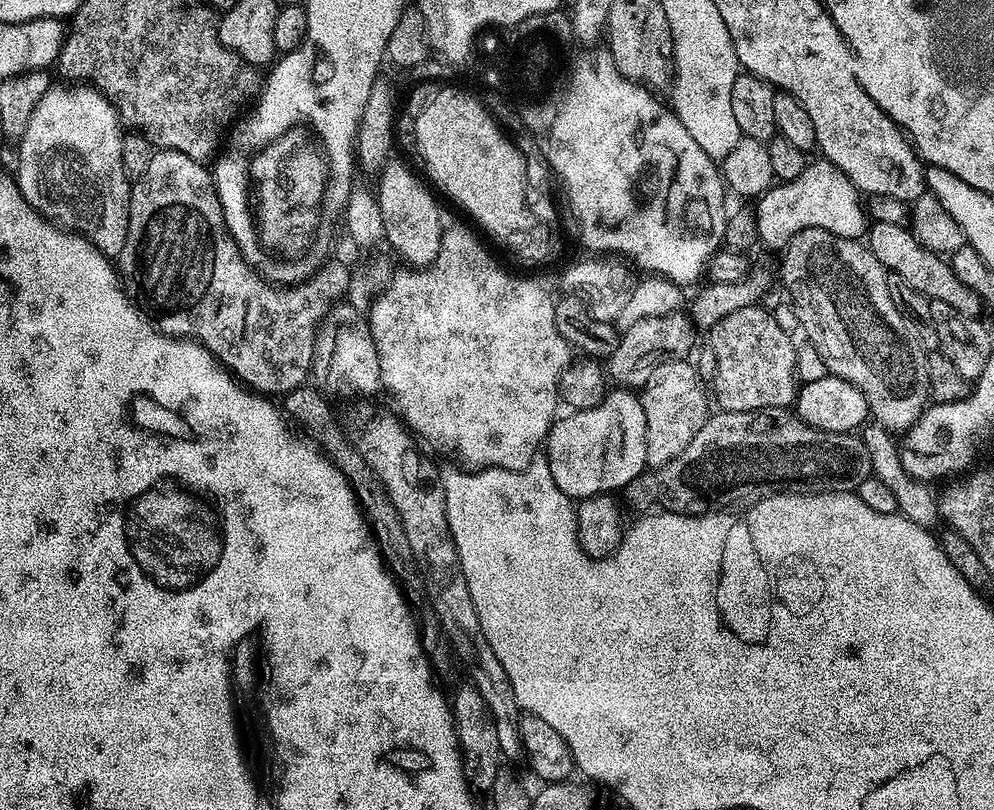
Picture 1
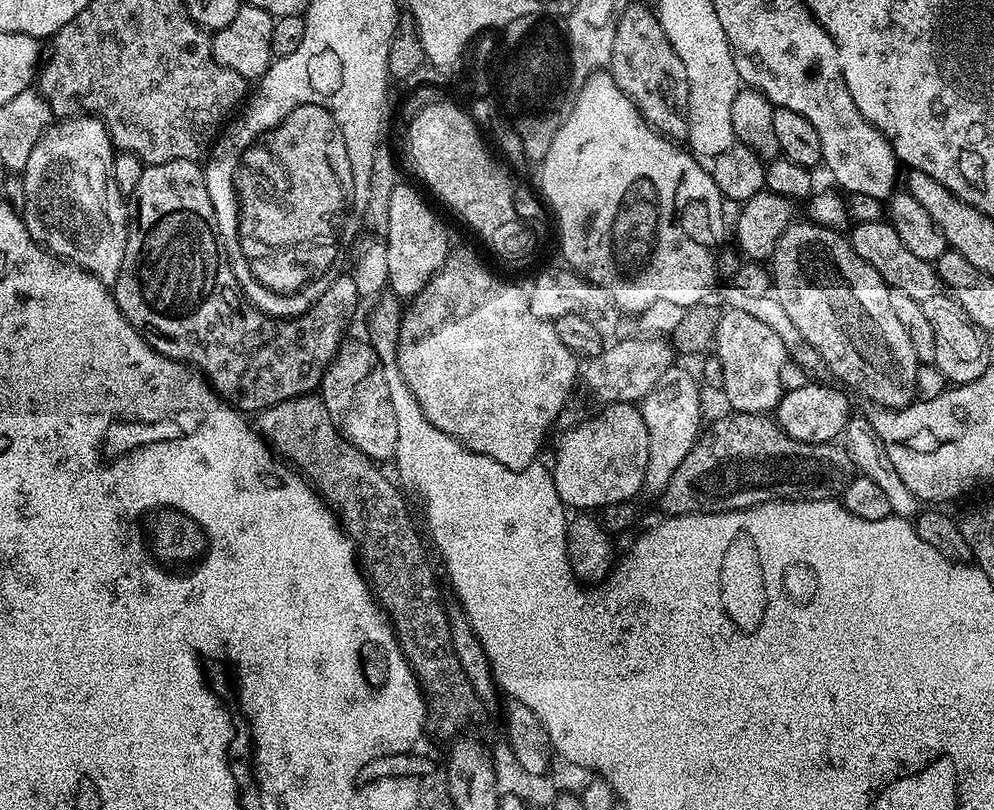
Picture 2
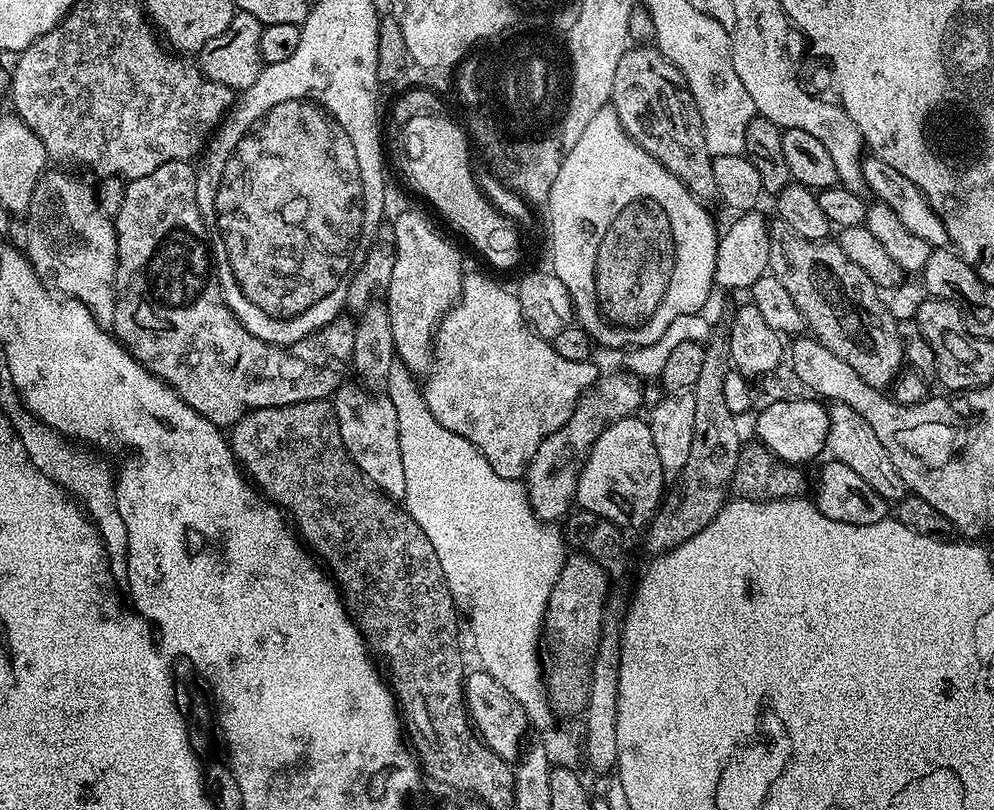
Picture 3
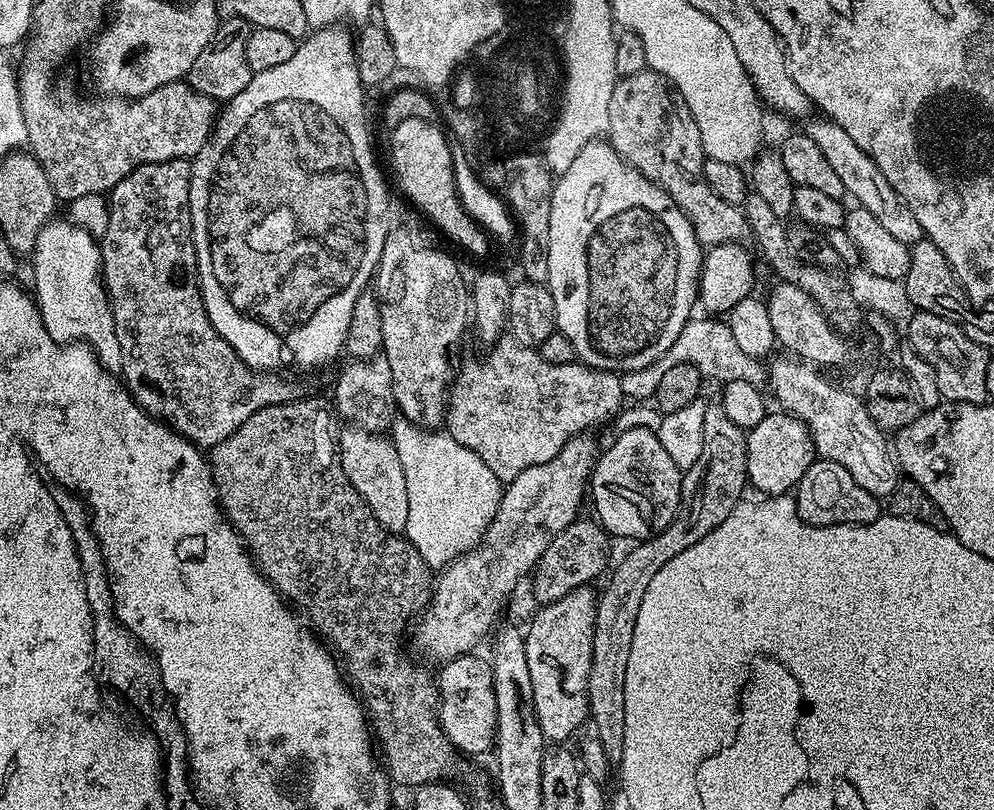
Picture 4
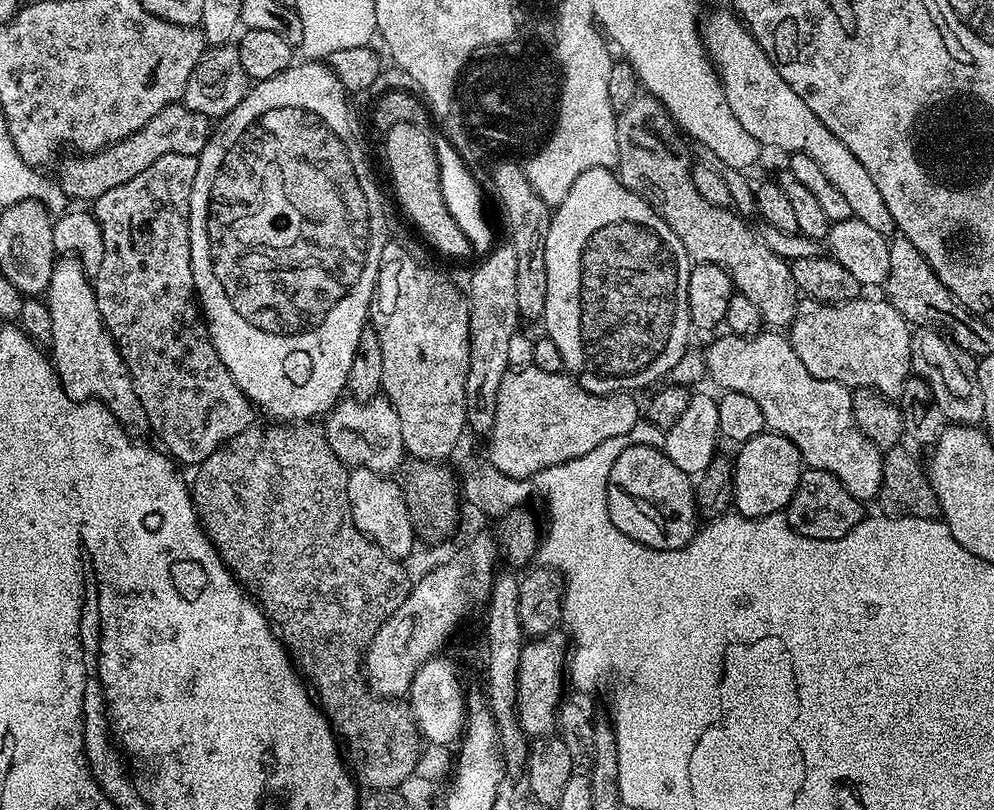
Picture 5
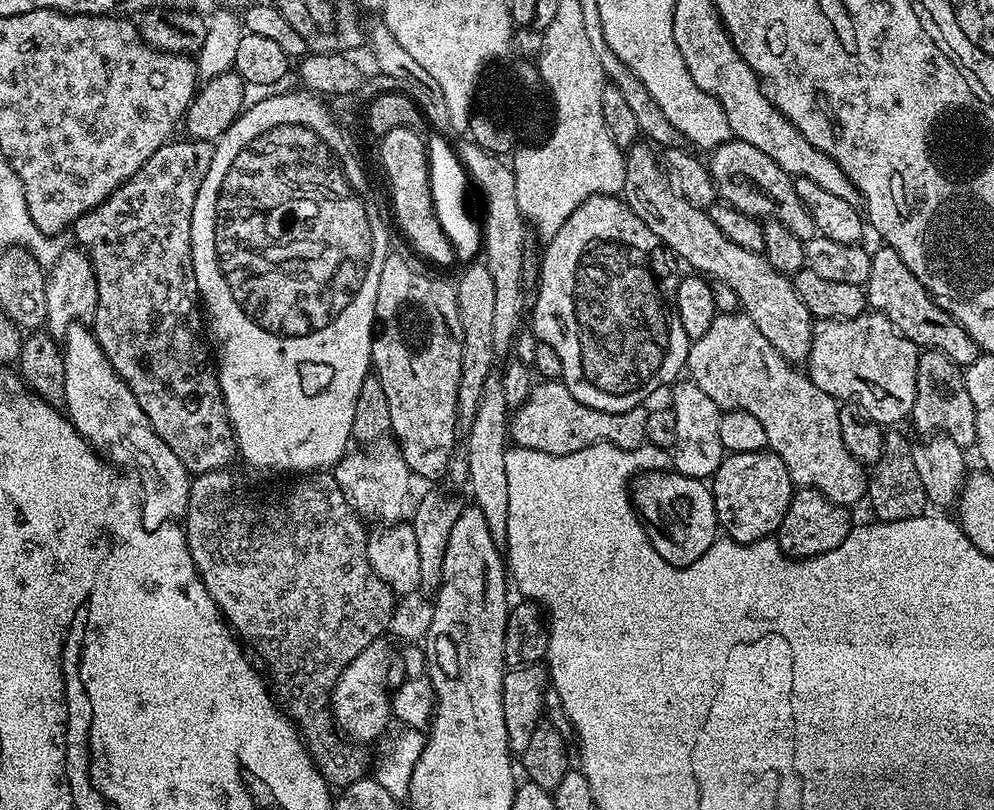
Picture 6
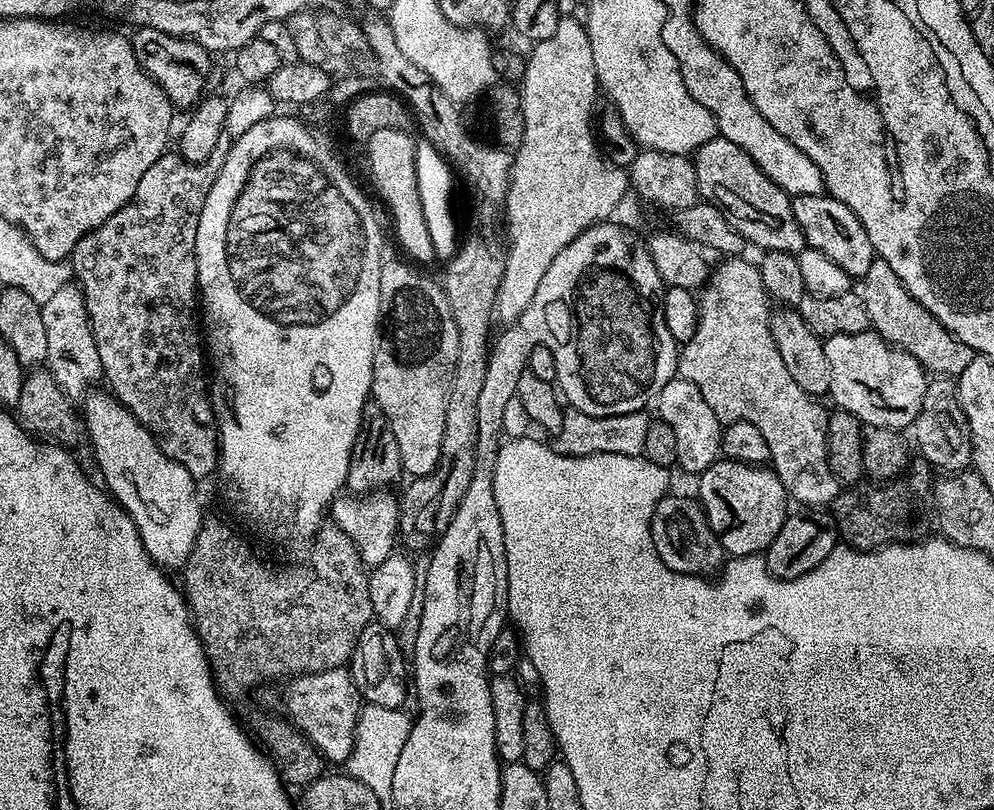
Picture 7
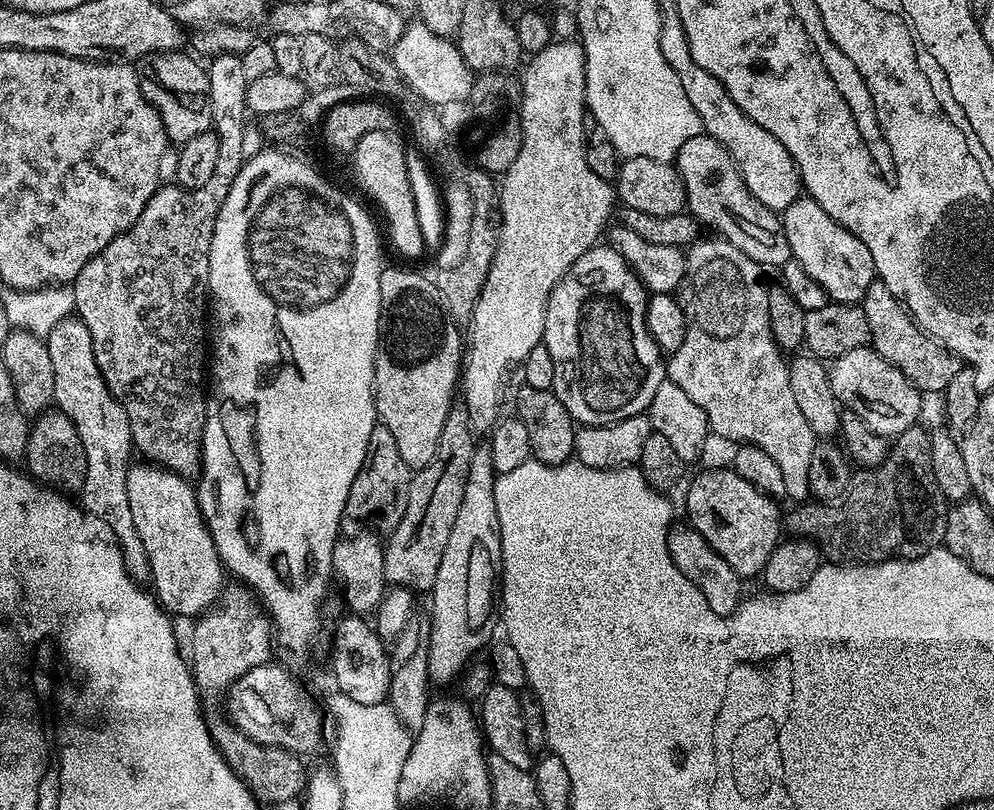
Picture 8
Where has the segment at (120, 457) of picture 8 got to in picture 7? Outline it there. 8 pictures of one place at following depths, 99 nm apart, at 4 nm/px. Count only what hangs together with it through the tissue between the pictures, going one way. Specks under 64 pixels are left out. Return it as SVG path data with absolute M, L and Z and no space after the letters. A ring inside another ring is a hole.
M73 282L62 286L62 290L58 290L58 294L54 294L49 298L40 310L42 323L46 326L46 368L51 372L57 382L57 385L71 398L80 398L85 395L93 387L92 384L97 379L103 377L102 362L98 358L98 346L94 342L94 334L92 327L88 325L88 311L86 310L86 298L82 294L80 285Z

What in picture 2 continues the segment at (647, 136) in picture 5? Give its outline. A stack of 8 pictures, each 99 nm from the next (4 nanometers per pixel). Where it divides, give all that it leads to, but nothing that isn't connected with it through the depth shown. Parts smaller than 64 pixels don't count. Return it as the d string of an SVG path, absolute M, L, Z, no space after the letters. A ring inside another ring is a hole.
M633 3L620 15L614 36L614 54L610 65L614 82L634 102L644 121L673 142L688 139L688 79L682 58L670 46L666 30L662 30L659 15Z

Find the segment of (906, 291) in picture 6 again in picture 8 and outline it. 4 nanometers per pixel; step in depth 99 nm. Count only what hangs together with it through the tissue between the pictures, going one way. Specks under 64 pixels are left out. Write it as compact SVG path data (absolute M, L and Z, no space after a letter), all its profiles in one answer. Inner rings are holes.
M878 278L870 286L870 290L866 290L862 307L866 314L866 322L870 322L870 344L877 354L886 358L886 362L898 366L898 370L902 370L902 374L906 374L909 382L920 389L921 393L947 393L950 382L954 382L954 374L961 370L962 361L916 325L907 308L894 294L890 294L883 280Z

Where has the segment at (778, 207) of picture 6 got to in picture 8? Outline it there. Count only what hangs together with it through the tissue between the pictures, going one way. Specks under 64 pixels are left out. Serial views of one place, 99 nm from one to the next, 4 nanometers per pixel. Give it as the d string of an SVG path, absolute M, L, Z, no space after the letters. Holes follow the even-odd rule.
M701 134L682 142L674 161L686 190L686 208L705 229L716 227L721 237L729 240L746 258L765 269L783 269L784 263L792 259L790 242L786 242L784 221L777 213L770 211L742 182L742 174L730 154L712 136Z

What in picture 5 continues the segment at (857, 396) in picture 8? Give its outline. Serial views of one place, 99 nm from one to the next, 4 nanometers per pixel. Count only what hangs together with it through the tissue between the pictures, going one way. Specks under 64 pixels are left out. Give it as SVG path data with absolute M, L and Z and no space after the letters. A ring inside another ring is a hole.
M801 299L790 325L792 349L814 378L833 380L850 390L874 388L881 396L899 397L912 372L913 329L887 299L864 299L845 304Z

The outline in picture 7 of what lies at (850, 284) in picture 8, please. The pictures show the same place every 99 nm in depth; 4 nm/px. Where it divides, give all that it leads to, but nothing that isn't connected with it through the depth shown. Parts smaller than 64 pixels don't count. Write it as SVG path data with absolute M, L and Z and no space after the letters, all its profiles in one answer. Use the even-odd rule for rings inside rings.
M802 194L792 197L792 209L807 247L826 254L830 262L842 266L850 277L862 278L866 270L870 270L872 261L877 259L876 251L870 242L870 234L866 234L862 222L858 222L850 206L827 194Z

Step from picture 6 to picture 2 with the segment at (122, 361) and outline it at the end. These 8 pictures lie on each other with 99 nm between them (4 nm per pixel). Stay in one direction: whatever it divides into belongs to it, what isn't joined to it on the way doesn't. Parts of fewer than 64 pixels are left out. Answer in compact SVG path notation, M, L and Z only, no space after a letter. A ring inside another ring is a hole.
M194 160L150 164L138 178L138 186L130 193L126 258L122 258L114 295L118 310L155 352L191 366L212 385L221 400L245 414L256 414L278 402L315 393L324 369L345 343L344 331L352 315L360 308L358 288L348 274L325 287L319 301L295 318L273 318L249 304L224 255L203 167Z

